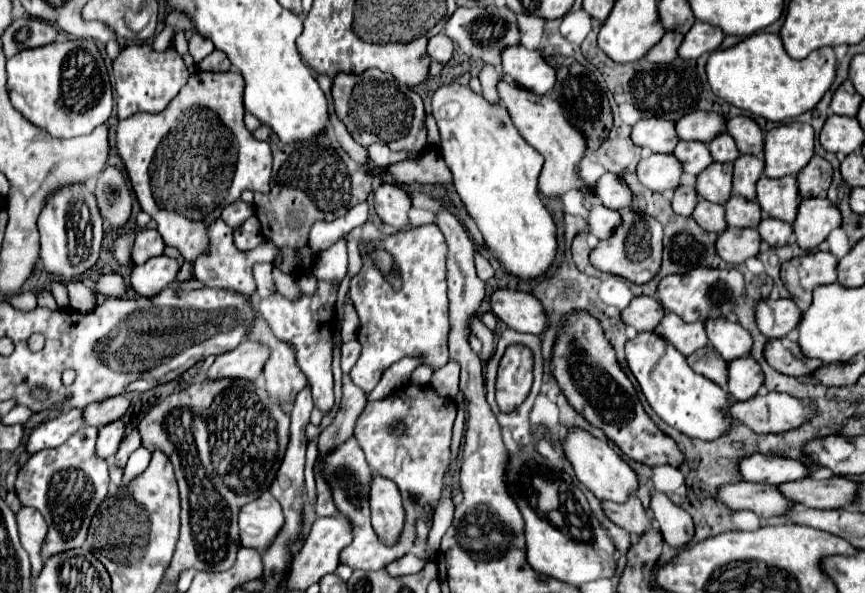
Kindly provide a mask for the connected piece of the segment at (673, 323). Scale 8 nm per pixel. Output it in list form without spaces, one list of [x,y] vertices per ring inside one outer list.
[[[666,313],[656,327],[656,333],[670,341],[682,355],[690,355],[708,343],[704,323],[686,323],[676,313]]]

